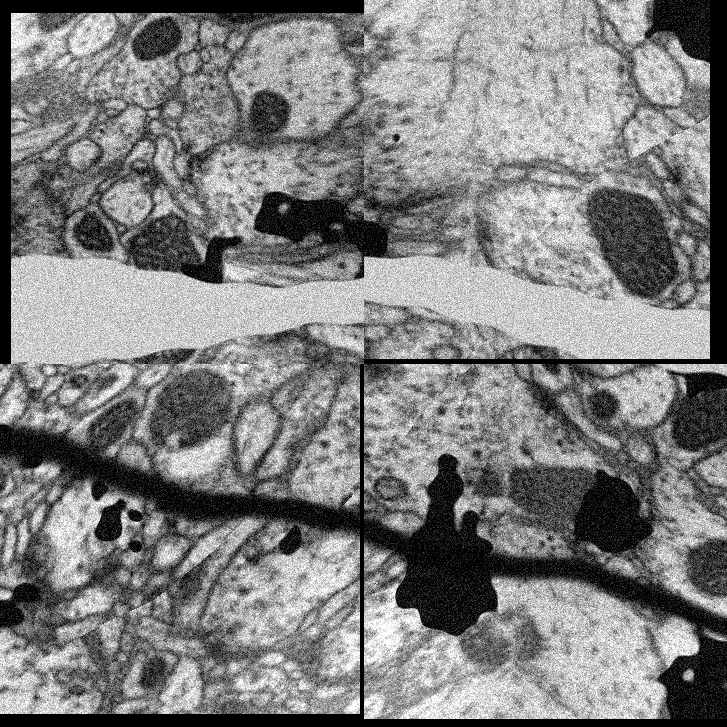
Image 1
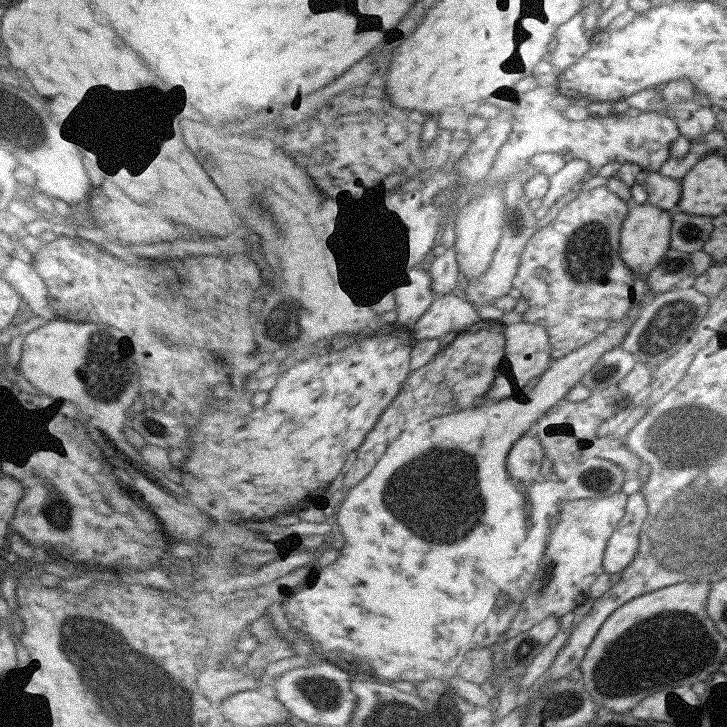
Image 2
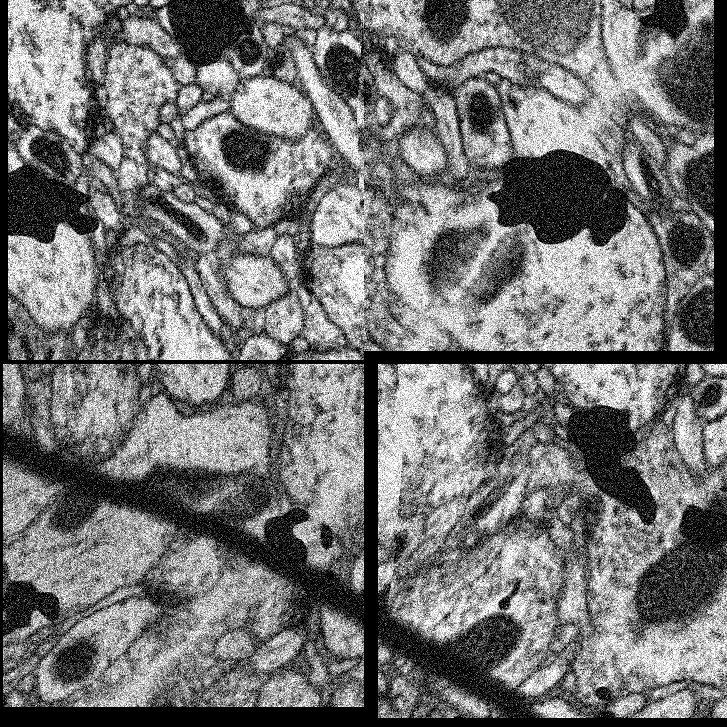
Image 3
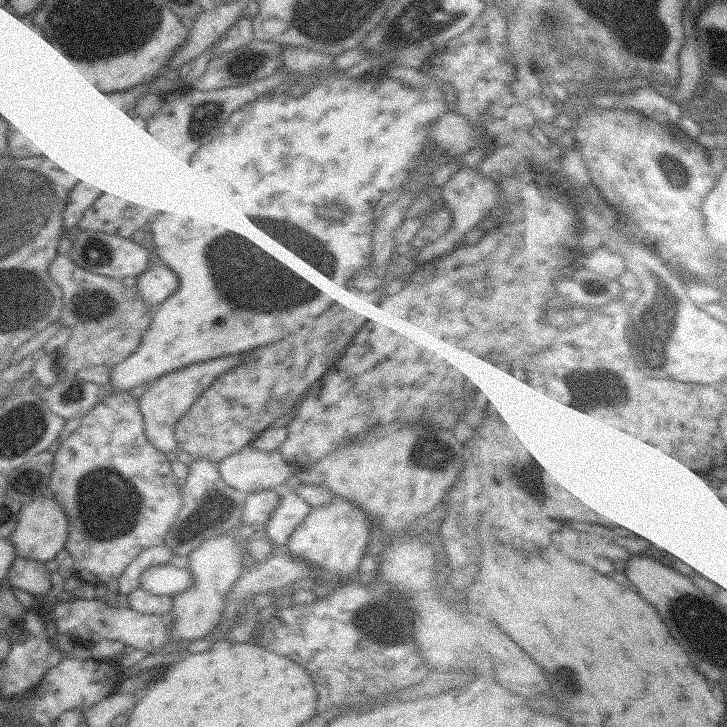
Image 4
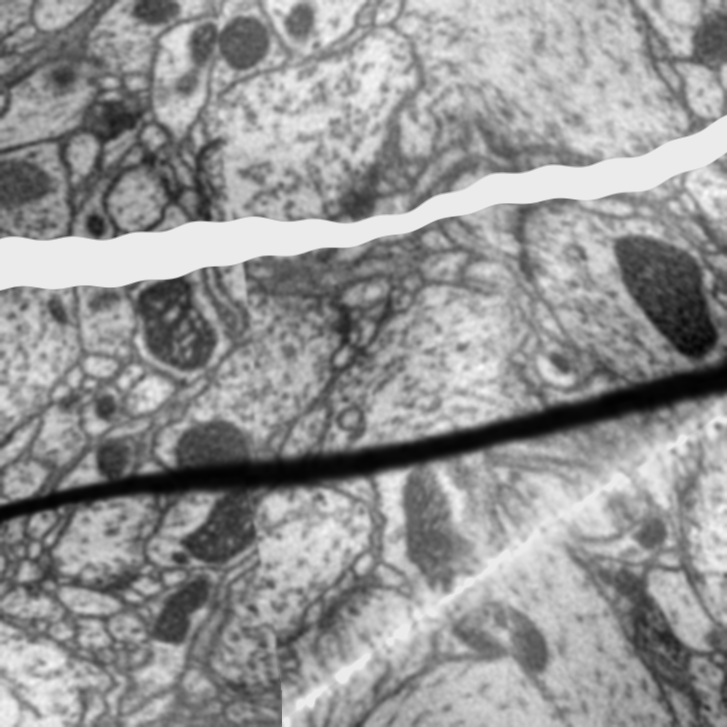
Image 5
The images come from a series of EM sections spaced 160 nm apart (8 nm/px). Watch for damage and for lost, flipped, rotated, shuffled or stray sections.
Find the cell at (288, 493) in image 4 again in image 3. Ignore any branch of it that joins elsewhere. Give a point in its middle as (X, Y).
(260, 353)

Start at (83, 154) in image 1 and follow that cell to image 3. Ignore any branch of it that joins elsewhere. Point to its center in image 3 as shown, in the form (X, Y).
(525, 69)

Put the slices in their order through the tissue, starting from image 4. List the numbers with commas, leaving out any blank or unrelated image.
4, 2, 3, 5, 1

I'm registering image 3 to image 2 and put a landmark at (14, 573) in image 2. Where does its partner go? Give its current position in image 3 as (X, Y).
(580, 692)

